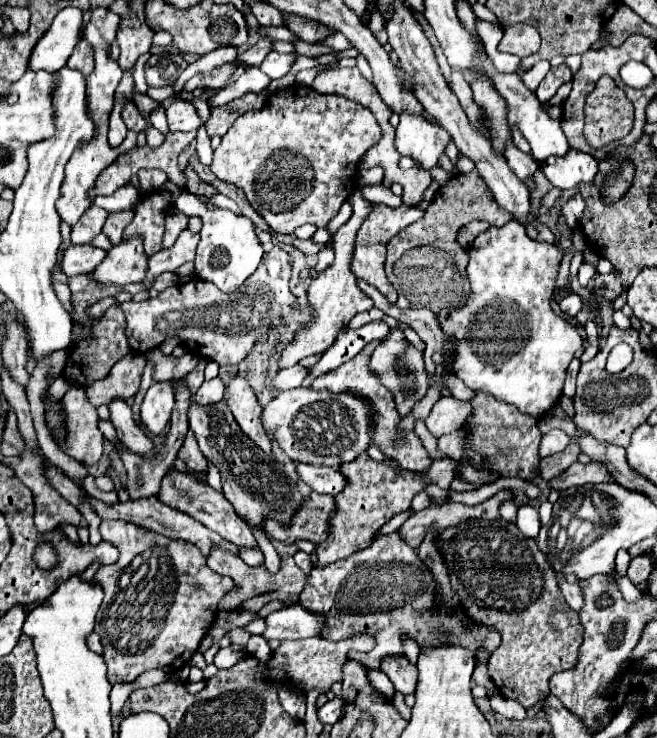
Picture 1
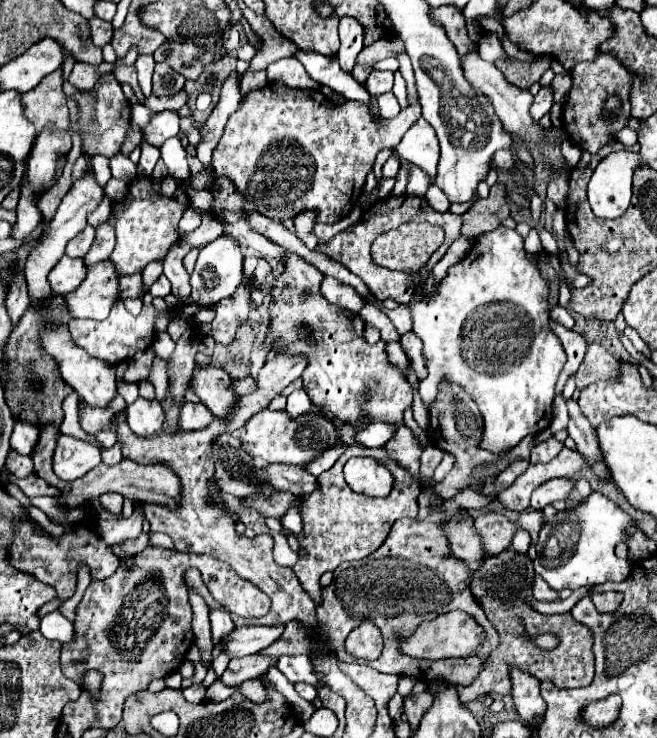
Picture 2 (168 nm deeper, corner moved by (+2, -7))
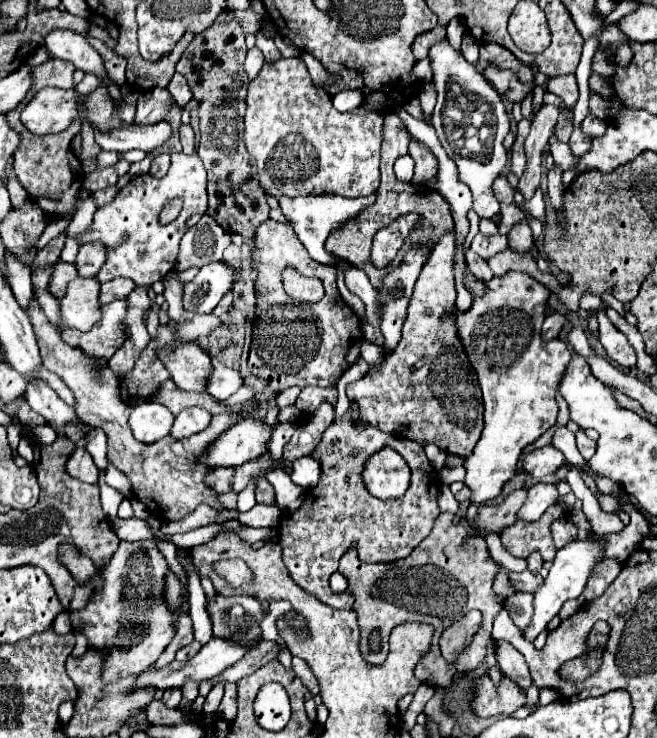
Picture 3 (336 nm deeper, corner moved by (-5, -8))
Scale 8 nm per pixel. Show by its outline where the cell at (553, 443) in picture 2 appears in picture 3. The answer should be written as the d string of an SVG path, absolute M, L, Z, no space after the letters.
M544 446L534 452L530 452L524 460L524 472L532 474L534 478L548 476L556 472L560 466L564 466L564 454L554 446Z

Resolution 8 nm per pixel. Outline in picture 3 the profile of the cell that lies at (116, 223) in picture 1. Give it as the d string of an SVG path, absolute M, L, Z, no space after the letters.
M98 242L82 244L80 252L76 256L78 276L82 276L82 278L96 276L98 268L102 268L102 262L106 262L106 248L102 248L102 244L98 244Z

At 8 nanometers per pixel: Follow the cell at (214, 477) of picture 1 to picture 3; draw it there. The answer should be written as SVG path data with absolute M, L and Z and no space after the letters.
M153 303L150 307L150 313L148 315L148 320L146 321L146 328L151 337L155 338L157 335L157 327L159 326L158 320L158 310L160 307Z

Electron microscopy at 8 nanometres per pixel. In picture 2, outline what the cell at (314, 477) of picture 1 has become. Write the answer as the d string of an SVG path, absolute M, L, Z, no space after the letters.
M271 463L265 465L263 471L267 473L265 483L273 489L283 489L293 493L295 497L307 495L307 491L315 491L315 477L307 475L299 465L285 465L285 463Z

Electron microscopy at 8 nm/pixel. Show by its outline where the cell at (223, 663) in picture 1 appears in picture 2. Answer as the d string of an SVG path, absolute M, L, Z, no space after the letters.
M249 655L249 657L241 657L241 659L231 659L225 673L223 673L223 677L221 677L221 681L227 687L237 687L243 681L257 679L259 675L263 675L271 667L277 667L275 657Z

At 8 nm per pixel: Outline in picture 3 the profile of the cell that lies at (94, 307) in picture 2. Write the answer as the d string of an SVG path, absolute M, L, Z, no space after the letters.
M76 278L68 284L66 296L60 300L60 312L64 320L64 328L90 330L98 316L102 316L102 304L98 302L100 280L92 278Z

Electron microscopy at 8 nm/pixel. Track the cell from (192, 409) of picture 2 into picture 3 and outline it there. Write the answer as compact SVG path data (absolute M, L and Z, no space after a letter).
M186 408L186 412L180 412L176 416L170 434L174 438L182 440L186 436L192 436L192 434L202 432L210 424L210 420L212 420L212 416L204 408Z

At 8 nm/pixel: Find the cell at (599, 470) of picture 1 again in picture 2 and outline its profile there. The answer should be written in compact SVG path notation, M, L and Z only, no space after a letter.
M551 479L549 483L543 483L539 485L533 495L531 495L531 507L533 509L543 509L545 505L553 503L553 501L561 501L561 499L567 499L569 491L573 489L575 485L569 481L569 479Z

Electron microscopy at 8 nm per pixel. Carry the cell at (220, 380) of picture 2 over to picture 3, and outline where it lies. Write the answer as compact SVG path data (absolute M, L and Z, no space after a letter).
M196 342L178 344L174 350L160 348L158 356L166 364L168 372L172 374L172 380L180 390L188 392L206 392L202 388L202 380L210 376L210 356L198 348Z

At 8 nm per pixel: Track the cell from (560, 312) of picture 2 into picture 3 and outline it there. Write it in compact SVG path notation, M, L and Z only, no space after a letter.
M550 312L544 320L544 326L542 326L542 340L552 340L552 338L558 338L560 332L564 330L564 326L568 324L570 320L560 314L560 312Z

